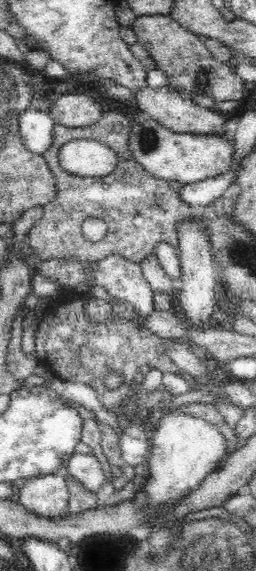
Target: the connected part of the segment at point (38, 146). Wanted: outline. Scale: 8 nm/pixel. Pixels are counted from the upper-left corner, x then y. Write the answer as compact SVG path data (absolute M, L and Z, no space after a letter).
M26 109L19 116L18 128L22 143L34 155L42 156L53 145L53 128L55 122L47 111Z

